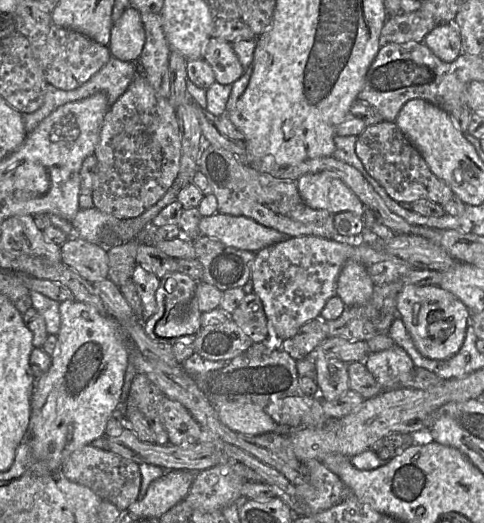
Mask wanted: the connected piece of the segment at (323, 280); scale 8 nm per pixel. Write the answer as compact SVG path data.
M371 231L364 232L357 242L300 236L255 252L251 273L254 293L263 304L269 328L278 342L291 339L304 324L320 317L327 301L336 295L339 274L348 260L361 264L375 286L395 281L415 269L367 243L370 237L373 237Z

